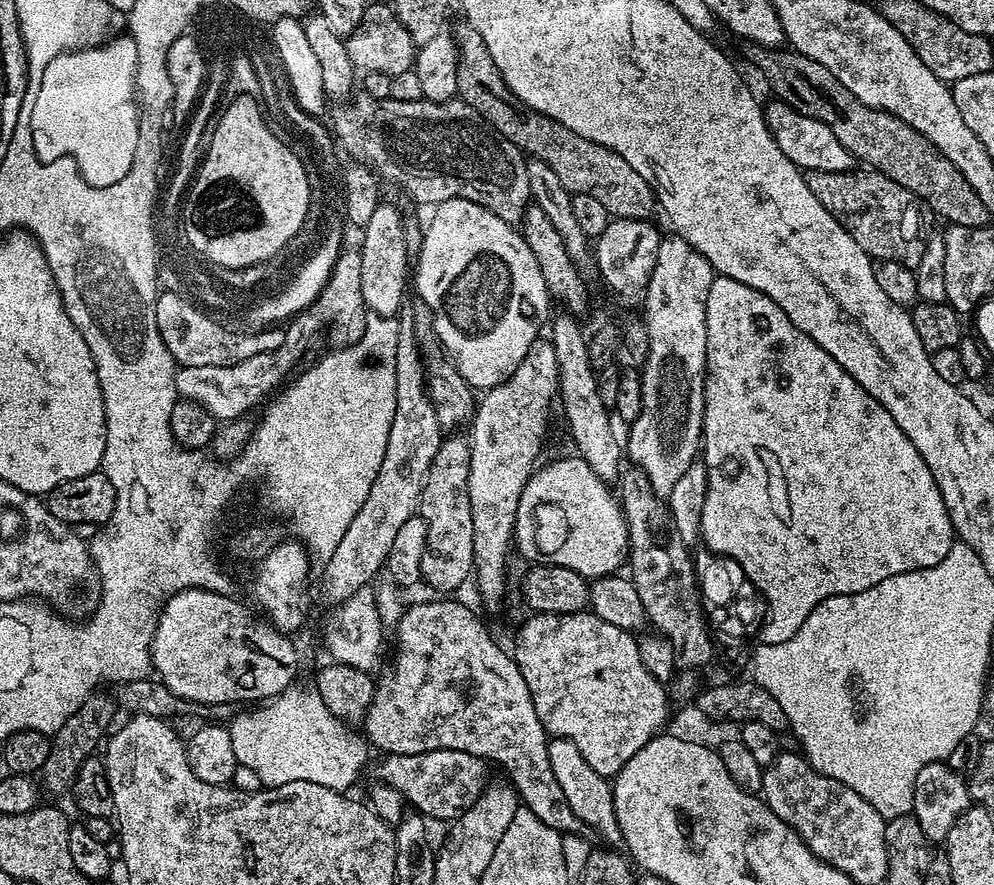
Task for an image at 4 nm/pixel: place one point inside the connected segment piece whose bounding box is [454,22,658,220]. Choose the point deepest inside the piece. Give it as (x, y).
(585, 167)

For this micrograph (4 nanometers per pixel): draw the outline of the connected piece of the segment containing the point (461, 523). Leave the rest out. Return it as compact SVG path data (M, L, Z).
M443 439L420 492L418 514L427 524L427 550L420 571L423 583L438 594L452 594L468 578L473 566L473 512L469 500L469 443L464 439Z

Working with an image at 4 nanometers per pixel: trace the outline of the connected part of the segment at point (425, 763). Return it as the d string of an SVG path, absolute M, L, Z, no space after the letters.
M434 750L409 756L388 754L383 759L376 768L375 779L398 790L398 794L402 794L405 801L411 807L413 804L416 807L413 809L425 818L433 816L434 819L445 822L455 820L484 793L486 787L485 761L462 750Z

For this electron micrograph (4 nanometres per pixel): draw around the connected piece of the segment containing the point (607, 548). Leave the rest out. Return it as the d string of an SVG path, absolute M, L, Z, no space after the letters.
M572 454L569 460L556 460L545 468L537 467L526 482L518 502L518 514L512 531L515 551L532 560L528 562L566 566L585 578L619 573L628 551L628 523L624 520L624 509L614 499L613 493L611 496L604 488L607 488L605 481L600 480L576 454Z

